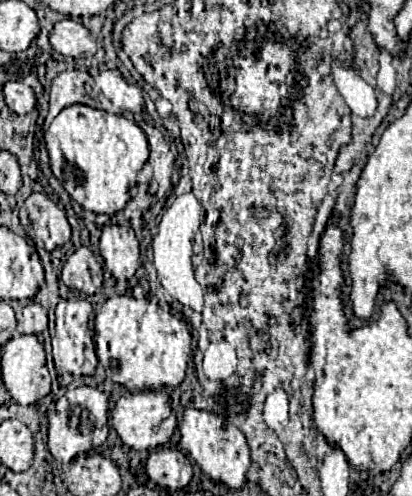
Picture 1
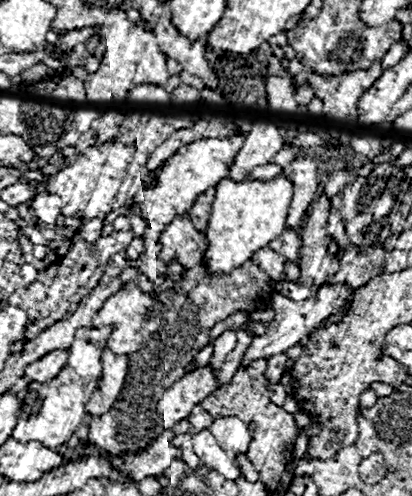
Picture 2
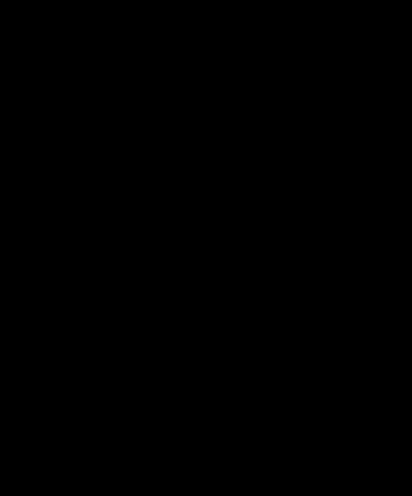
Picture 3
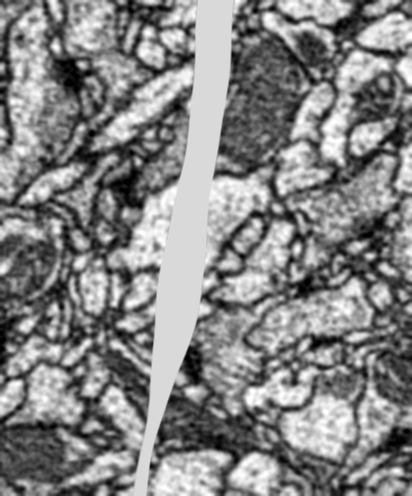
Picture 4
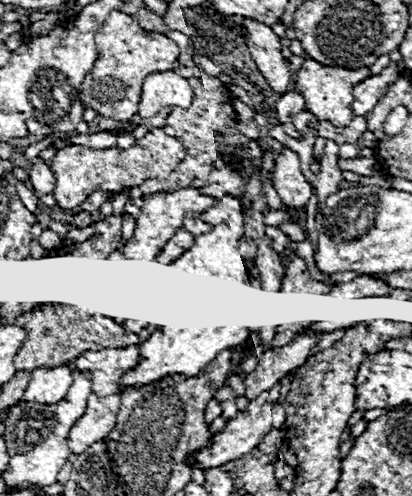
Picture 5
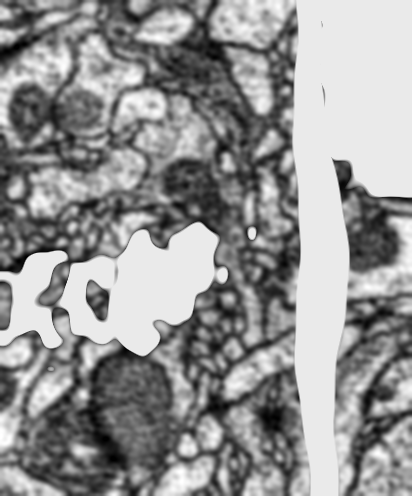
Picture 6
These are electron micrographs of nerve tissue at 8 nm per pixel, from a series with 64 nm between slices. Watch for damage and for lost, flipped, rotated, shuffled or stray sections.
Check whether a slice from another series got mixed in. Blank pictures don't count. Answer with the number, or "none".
1

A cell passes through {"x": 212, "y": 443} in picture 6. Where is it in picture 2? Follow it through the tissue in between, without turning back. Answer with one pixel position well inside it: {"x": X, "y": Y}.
{"x": 232, "y": 434}

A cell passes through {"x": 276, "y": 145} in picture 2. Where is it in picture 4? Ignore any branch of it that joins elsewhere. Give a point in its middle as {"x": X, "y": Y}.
{"x": 143, "y": 285}

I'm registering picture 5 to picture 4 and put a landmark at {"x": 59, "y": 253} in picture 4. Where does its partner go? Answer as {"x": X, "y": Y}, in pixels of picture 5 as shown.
{"x": 326, "y": 227}

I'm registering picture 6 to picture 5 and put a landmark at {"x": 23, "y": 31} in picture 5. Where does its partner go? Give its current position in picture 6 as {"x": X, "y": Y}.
{"x": 1, "y": 47}

